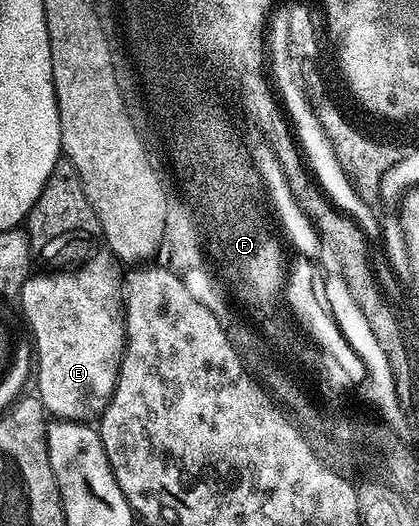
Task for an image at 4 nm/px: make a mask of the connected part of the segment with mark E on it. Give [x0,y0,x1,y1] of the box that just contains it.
[20,253,126,424]

